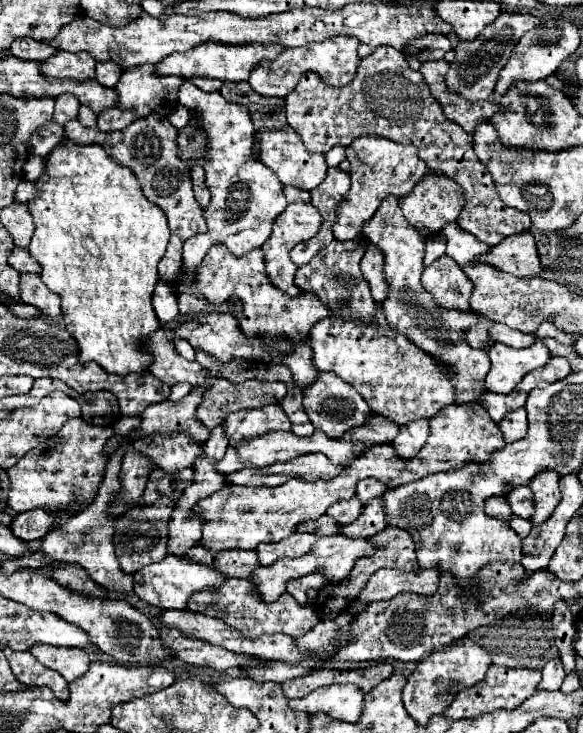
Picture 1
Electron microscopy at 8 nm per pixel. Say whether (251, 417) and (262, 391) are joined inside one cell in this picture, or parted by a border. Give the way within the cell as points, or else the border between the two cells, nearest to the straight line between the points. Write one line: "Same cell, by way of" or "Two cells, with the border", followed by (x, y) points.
Two cells, with the border (223, 425), (224, 420), (227, 418), (227, 415), (229, 415), (229, 413), (234, 413), (241, 409), (251, 407), (262, 407), (270, 404), (280, 405)

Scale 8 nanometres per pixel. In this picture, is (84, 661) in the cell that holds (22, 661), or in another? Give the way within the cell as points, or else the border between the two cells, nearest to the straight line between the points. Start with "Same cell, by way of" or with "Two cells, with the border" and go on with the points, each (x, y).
Two cells, with the border (30, 651), (30, 654), (38, 662), (41, 662), (46, 668), (50, 668), (50, 670), (59, 672), (66, 679), (66, 682), (69, 683)

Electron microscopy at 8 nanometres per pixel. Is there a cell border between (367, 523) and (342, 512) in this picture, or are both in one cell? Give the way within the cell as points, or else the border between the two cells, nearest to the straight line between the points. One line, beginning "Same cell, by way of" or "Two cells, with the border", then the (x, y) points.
Two cells, with the border (341, 527), (345, 526), (346, 524), (351, 524), (352, 522), (355, 522), (362, 515), (365, 505)

